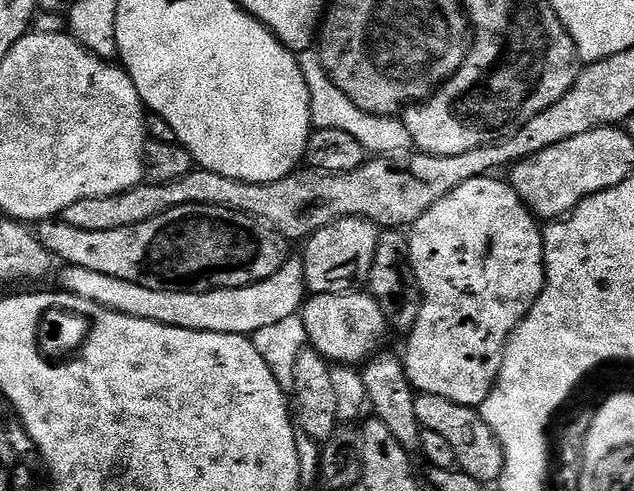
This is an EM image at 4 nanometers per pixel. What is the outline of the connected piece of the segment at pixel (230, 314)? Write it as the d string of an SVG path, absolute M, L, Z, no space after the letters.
M296 256L289 257L288 262L266 280L242 288L221 290L159 290L146 288L140 282L102 276L102 272L90 272L90 268L65 265L63 269L60 274L61 291L76 294L82 300L90 300L119 314L198 332L250 336L258 332L258 328L270 328L270 324L279 324L286 320L286 316L300 314L309 293L308 285L304 283L304 263Z

